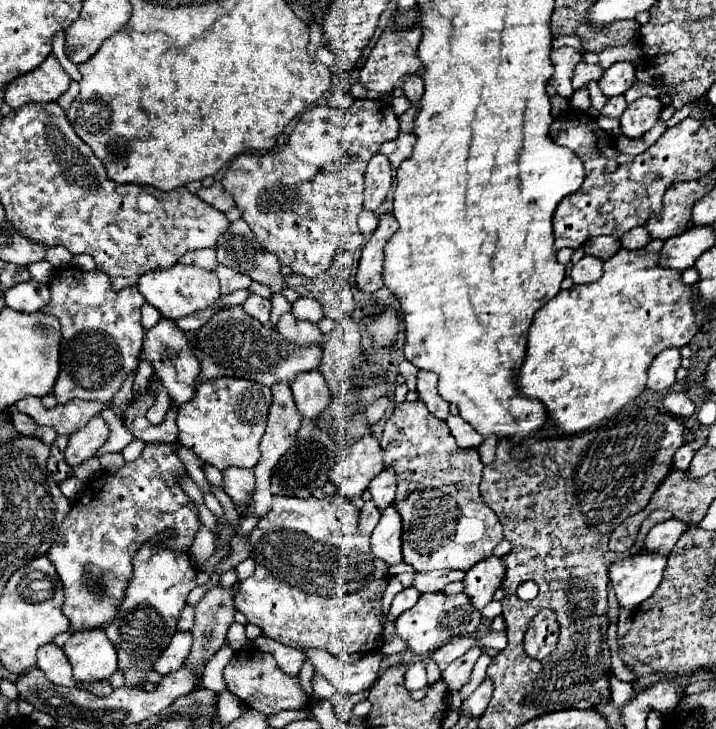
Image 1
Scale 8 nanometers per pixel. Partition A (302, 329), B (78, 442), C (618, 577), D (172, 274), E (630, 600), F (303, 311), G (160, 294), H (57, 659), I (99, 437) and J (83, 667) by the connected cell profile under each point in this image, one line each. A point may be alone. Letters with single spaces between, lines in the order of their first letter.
A
B I
C E
D G
F
H
J

